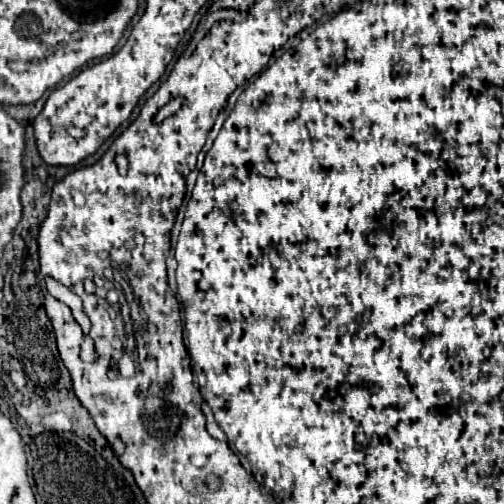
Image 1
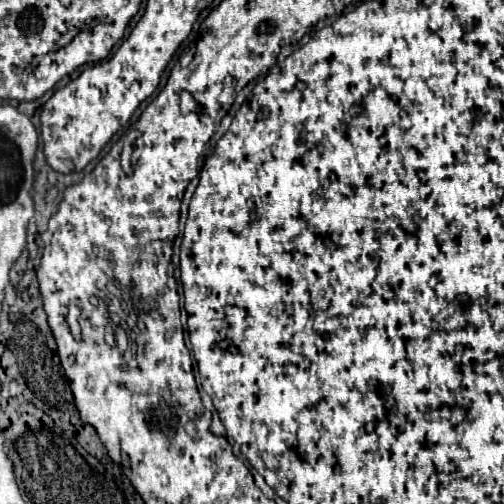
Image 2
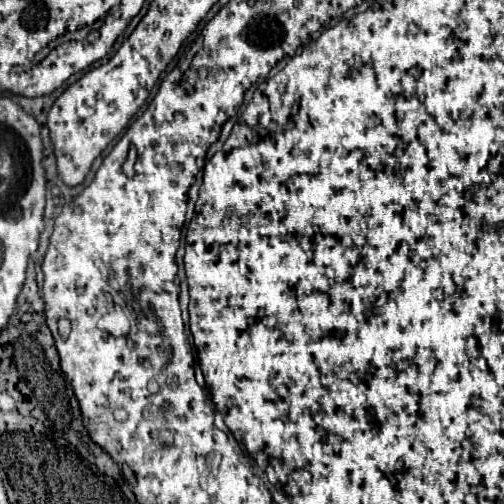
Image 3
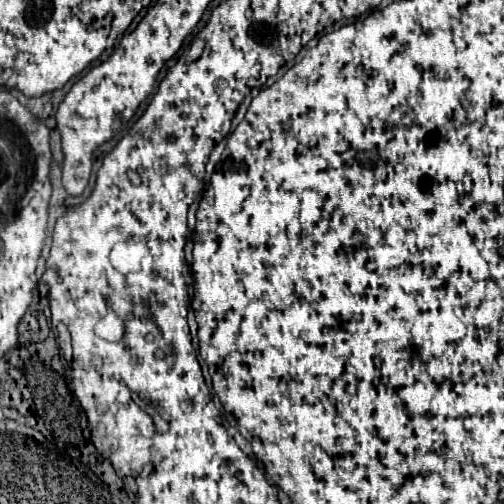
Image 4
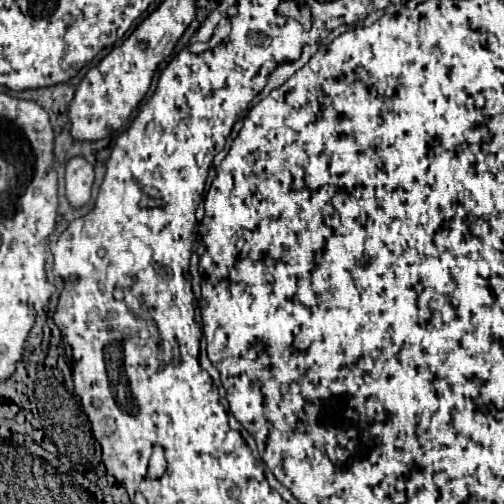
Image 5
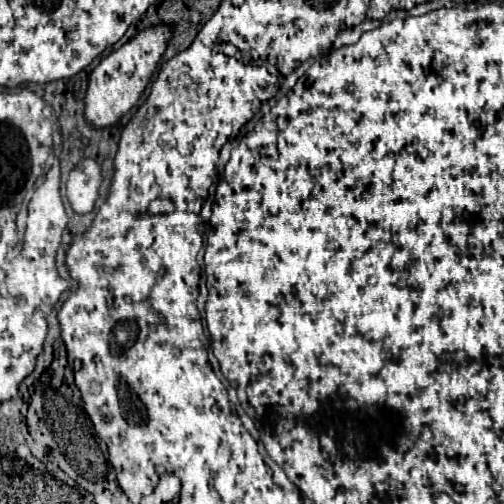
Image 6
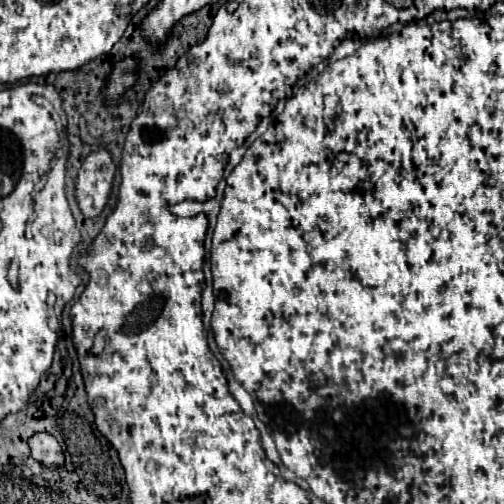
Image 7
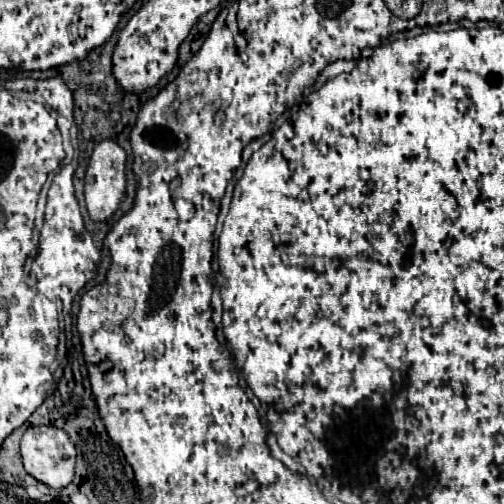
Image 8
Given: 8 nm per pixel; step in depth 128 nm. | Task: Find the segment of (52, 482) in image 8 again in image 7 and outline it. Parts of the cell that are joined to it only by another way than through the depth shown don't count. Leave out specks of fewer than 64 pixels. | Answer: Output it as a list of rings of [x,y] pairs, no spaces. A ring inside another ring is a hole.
[[[36,432],[28,440],[28,446],[30,446],[32,458],[36,462],[40,462],[44,468],[48,468],[48,470],[62,470],[64,468],[64,464],[66,464],[64,450],[52,434]]]

